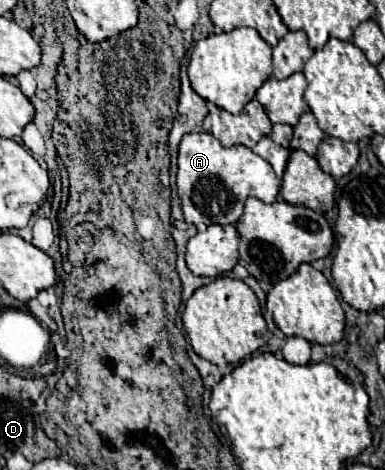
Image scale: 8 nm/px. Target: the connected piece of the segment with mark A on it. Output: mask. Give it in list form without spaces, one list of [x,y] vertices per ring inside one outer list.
[[[191,132],[185,134],[179,144],[179,170],[177,170],[177,194],[181,198],[185,222],[195,224],[197,228],[205,228],[211,224],[235,224],[243,214],[243,204],[249,196],[255,196],[263,202],[275,202],[281,188],[281,178],[273,172],[271,164],[257,156],[253,150],[245,146],[225,148],[221,142],[209,132]]]

